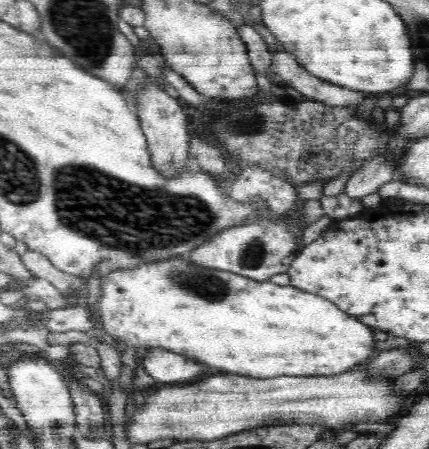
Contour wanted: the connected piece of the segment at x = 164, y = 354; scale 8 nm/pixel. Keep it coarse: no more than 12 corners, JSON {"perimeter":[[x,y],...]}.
{"perimeter":[[152,348],[141,364],[160,382],[192,380],[202,362]]}

